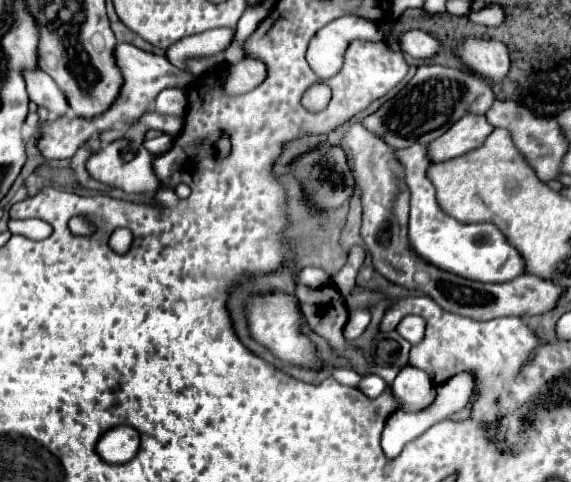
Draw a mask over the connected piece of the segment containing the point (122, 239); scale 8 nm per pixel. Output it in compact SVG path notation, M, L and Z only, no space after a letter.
M117 228L117 231L111 235L109 239L109 245L117 251L117 253L127 253L129 247L133 243L133 235L127 228Z

